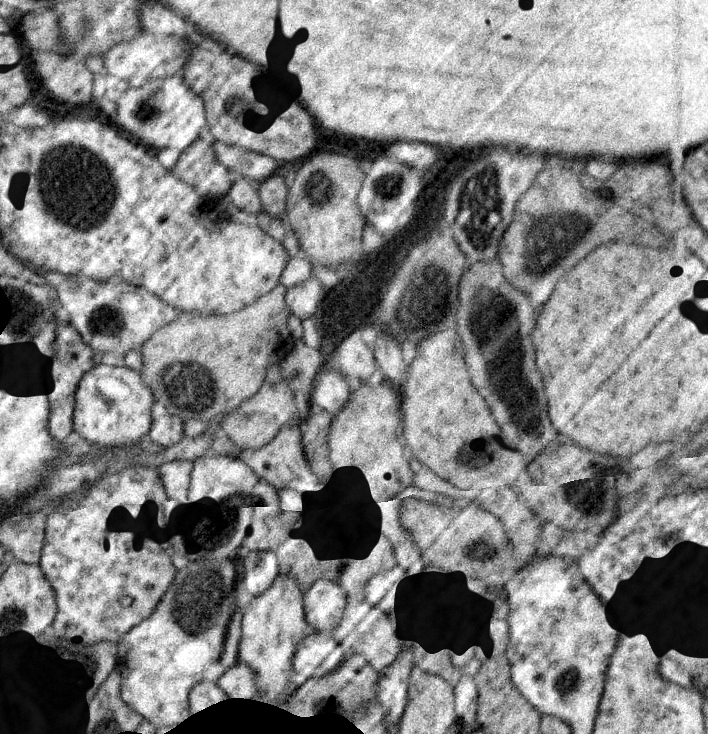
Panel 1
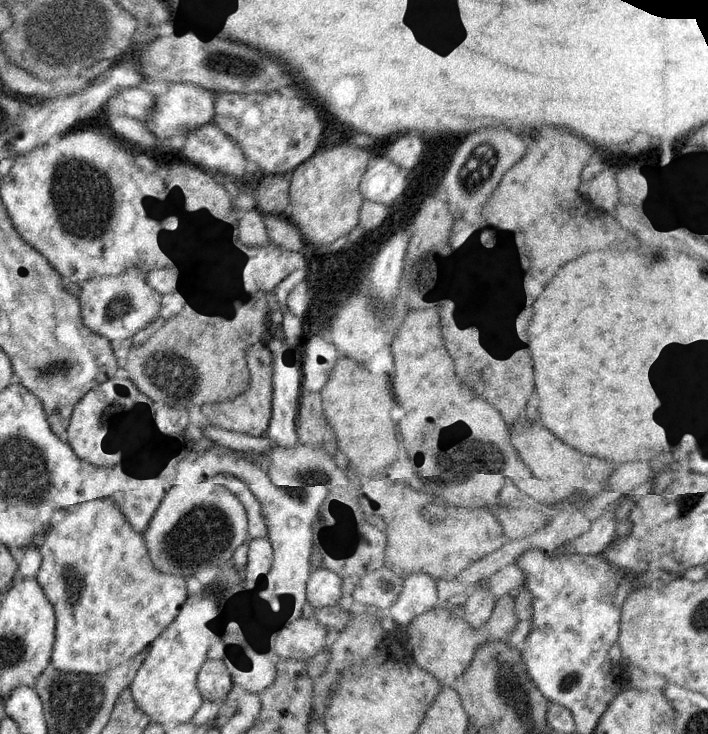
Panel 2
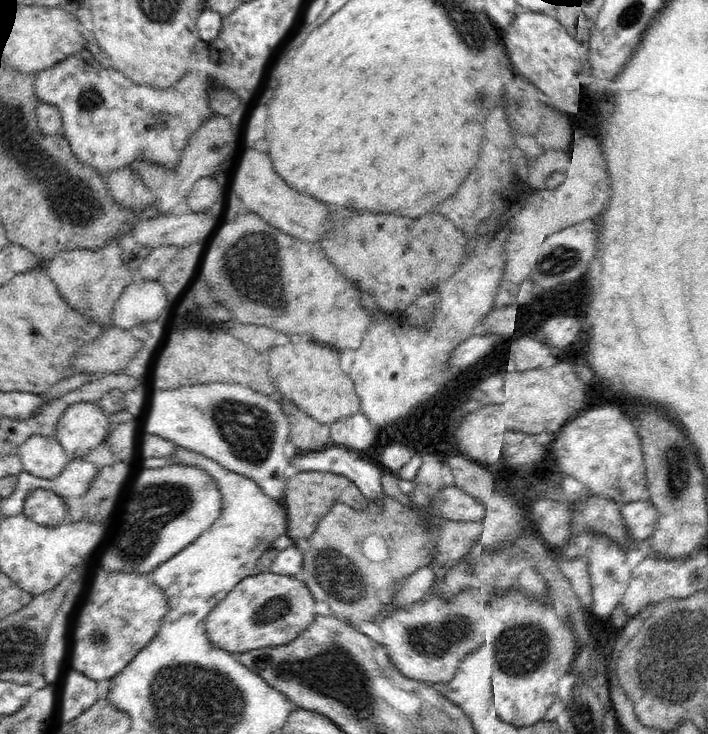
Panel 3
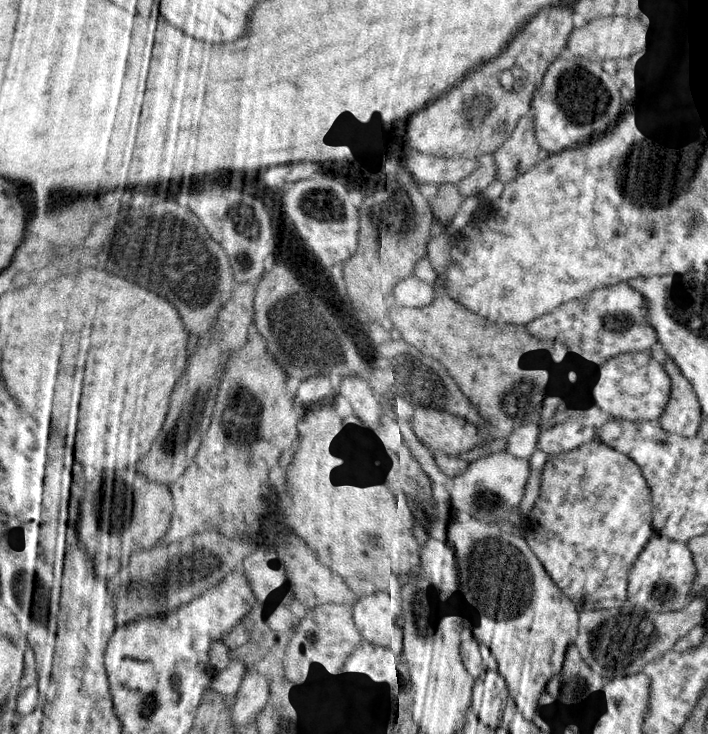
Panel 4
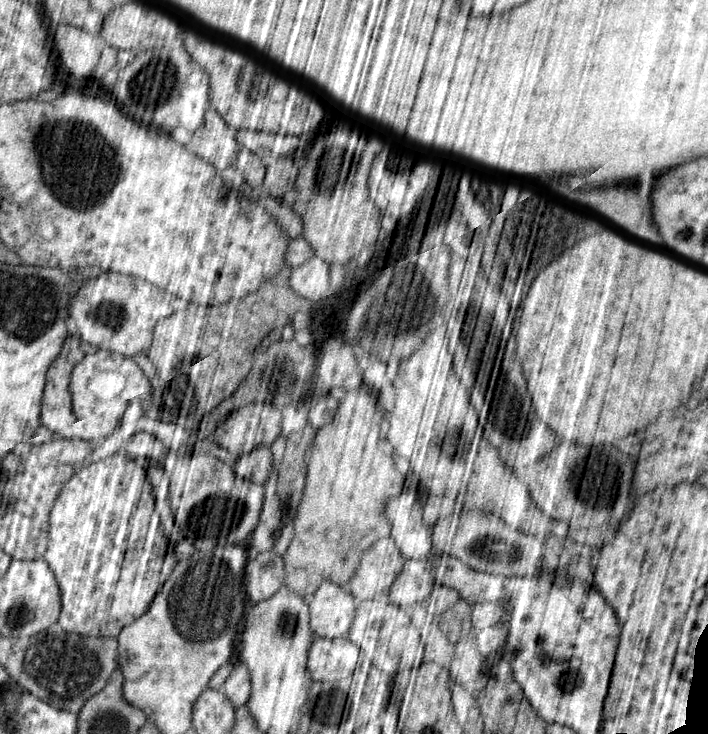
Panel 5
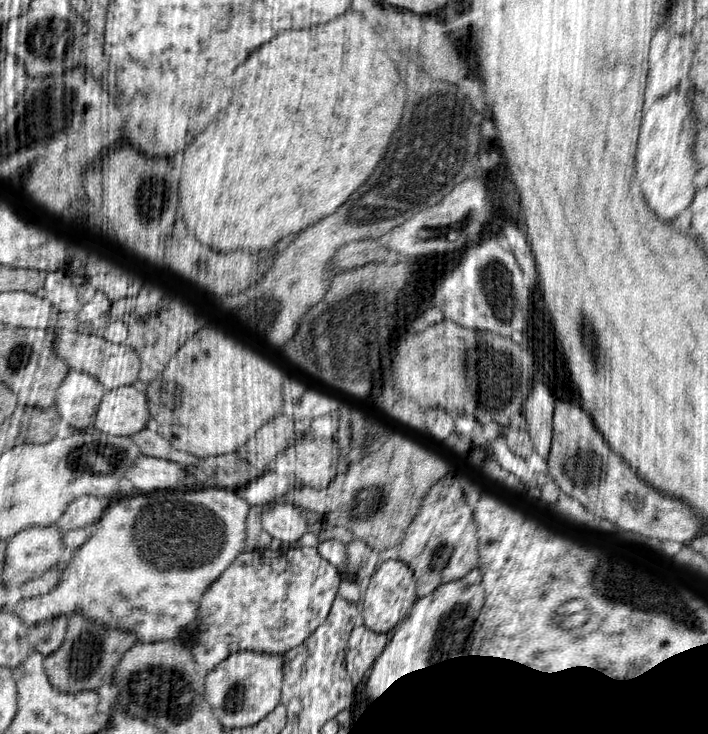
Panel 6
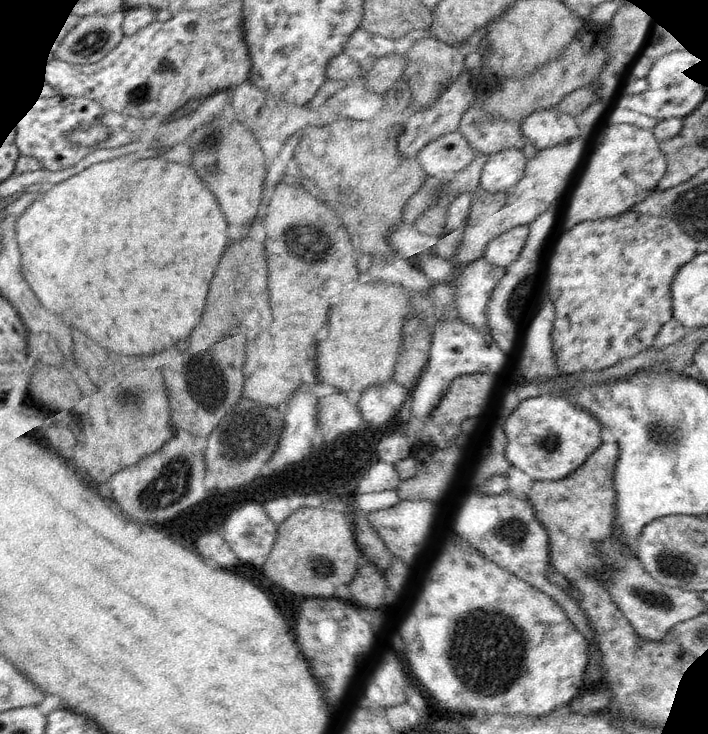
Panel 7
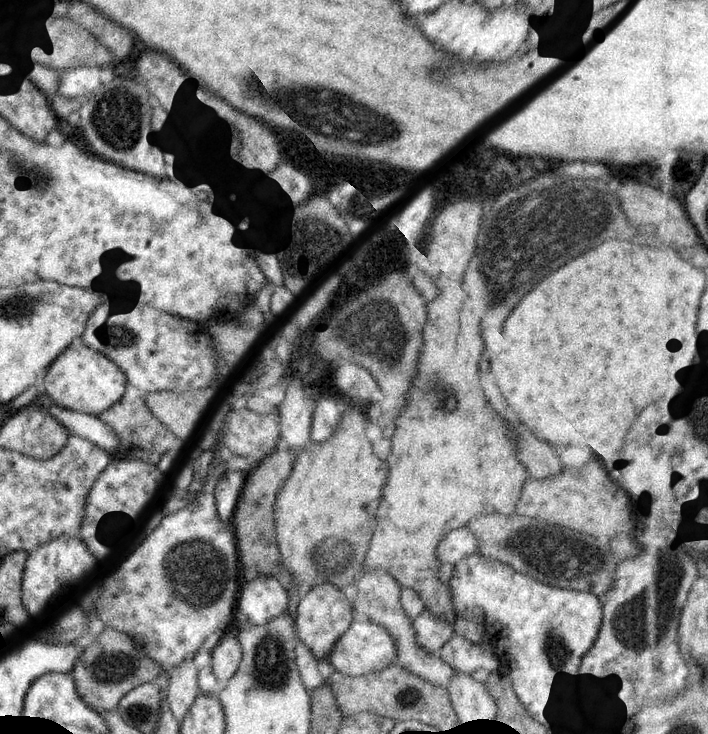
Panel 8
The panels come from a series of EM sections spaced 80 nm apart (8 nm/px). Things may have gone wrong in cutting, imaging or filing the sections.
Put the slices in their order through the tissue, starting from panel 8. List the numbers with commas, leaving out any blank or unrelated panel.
8, 6, 4, 5, 1, 7, 2, 3

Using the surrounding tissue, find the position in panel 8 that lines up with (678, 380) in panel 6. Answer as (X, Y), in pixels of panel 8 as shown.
(301, 35)

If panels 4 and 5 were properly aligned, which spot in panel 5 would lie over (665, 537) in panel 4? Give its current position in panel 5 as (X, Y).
(32, 551)

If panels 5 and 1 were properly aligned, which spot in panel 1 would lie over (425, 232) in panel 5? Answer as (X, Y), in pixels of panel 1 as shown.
(414, 260)

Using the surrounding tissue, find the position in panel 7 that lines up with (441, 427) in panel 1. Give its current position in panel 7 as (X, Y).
(320, 291)

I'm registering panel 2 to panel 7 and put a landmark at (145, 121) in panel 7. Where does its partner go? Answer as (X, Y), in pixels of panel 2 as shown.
(694, 482)

